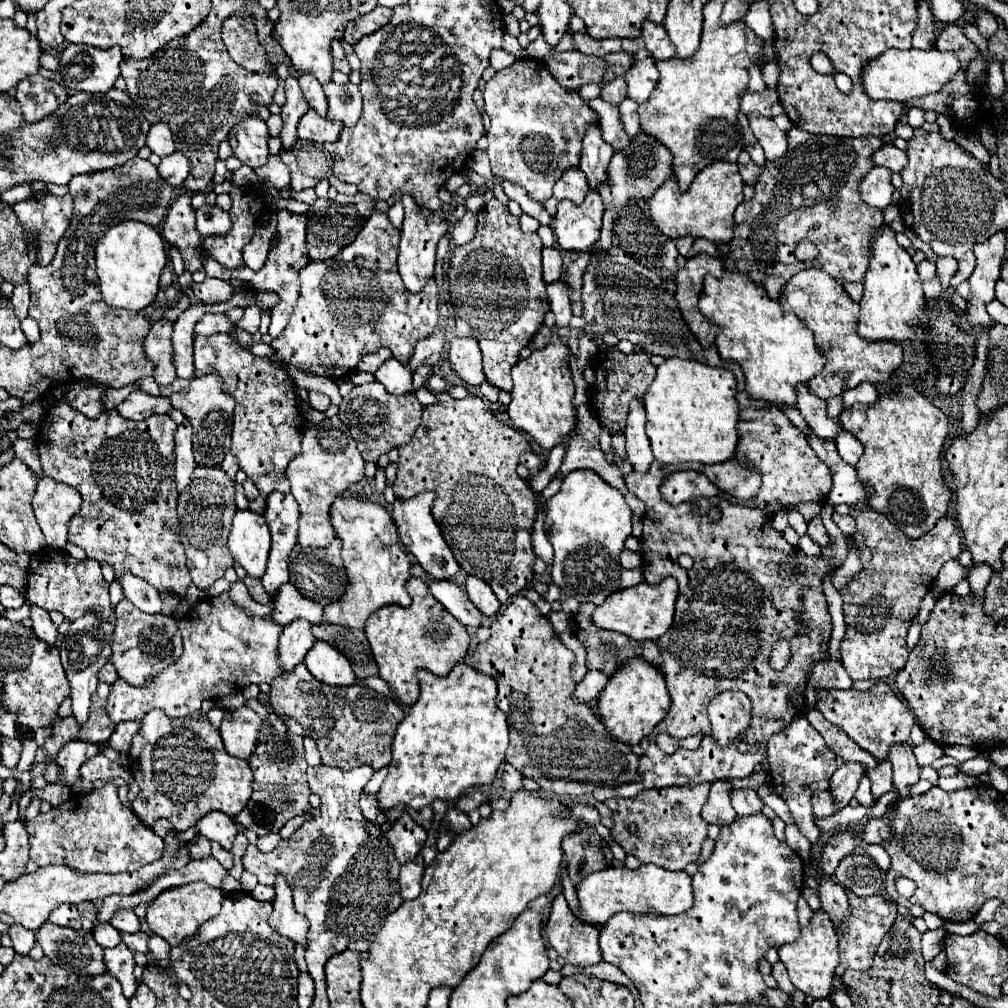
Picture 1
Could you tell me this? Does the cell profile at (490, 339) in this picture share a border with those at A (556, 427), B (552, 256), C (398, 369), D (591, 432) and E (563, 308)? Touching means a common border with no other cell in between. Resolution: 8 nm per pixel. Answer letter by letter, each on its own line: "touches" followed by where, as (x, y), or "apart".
A: touches (510, 375)
B: touches (541, 267)
C: apart
D: apart
E: touches (547, 297)

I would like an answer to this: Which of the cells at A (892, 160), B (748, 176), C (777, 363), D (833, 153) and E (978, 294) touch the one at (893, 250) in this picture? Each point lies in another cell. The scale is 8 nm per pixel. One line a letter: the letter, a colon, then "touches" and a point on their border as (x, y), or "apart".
A: apart
B: apart
C: apart
D: touches (868, 251)
E: apart

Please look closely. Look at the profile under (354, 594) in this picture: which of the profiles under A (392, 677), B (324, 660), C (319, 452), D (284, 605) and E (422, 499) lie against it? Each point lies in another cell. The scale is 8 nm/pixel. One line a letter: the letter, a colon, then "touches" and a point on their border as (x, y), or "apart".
A: touches (392, 603)
B: apart
C: touches (329, 514)
D: touches (322, 614)
E: touches (396, 526)

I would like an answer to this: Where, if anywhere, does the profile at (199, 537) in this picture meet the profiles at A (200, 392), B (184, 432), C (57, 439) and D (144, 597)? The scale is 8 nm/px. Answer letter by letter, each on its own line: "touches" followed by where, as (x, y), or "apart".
A: touches (208, 464)
B: touches (189, 480)
C: touches (182, 540)
D: apart

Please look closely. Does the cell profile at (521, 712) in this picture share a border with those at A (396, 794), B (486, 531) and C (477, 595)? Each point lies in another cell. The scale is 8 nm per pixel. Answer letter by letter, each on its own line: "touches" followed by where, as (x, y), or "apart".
A: touches (497, 705)
B: touches (511, 597)
C: touches (497, 612)

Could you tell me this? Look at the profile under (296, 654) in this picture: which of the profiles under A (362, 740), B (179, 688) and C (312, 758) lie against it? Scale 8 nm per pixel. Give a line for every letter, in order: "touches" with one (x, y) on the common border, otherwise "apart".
A: touches (293, 668)
B: touches (278, 650)
C: apart

